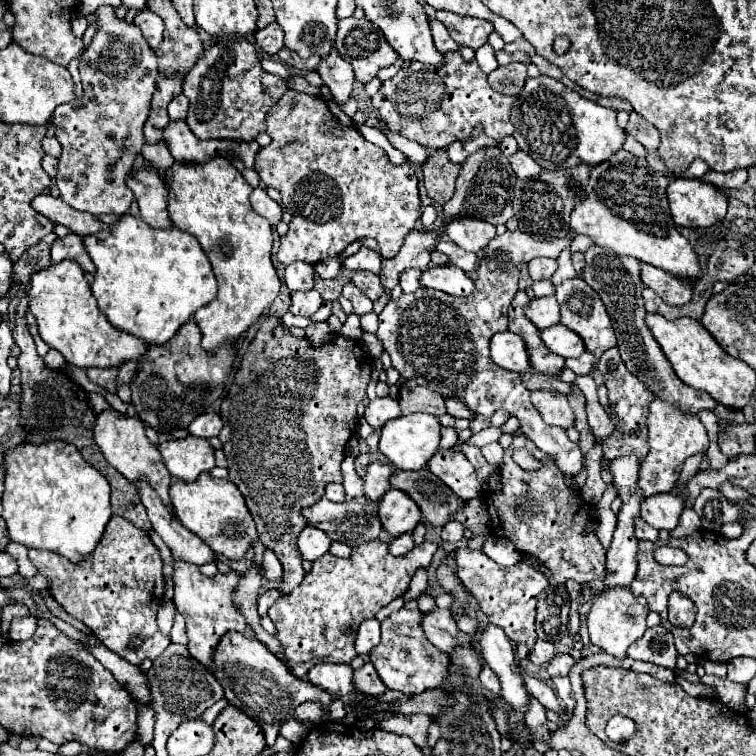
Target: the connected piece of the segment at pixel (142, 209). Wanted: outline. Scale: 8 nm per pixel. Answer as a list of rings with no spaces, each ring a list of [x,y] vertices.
[[[141,169],[127,179],[129,189],[135,193],[141,219],[153,229],[169,229],[173,223],[167,211],[167,185],[155,169]]]

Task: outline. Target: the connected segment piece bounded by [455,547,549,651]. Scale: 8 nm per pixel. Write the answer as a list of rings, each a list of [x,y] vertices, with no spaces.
[[[469,547],[457,549],[455,561],[457,561],[457,575],[461,583],[473,593],[487,619],[503,627],[503,631],[513,643],[525,643],[531,651],[531,647],[537,641],[535,629],[537,599],[541,591],[547,589],[549,579],[533,565],[521,561],[513,567],[501,567],[493,559],[489,559],[483,551],[473,551]]]

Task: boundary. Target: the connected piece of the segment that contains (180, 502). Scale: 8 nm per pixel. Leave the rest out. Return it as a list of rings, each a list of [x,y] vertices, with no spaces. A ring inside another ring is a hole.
[[[203,473],[199,475],[199,479],[195,479],[195,483],[175,481],[169,489],[169,497],[179,521],[191,533],[201,537],[217,555],[241,561],[259,537],[255,521],[251,519],[251,513],[243,503],[243,495],[239,495],[237,487],[229,479],[215,479],[209,473]]]

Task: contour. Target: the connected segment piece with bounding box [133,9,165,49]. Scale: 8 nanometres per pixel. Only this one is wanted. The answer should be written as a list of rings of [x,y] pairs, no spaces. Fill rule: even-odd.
[[[143,9],[143,11],[137,13],[137,17],[135,17],[133,23],[143,31],[143,37],[147,39],[147,43],[149,43],[151,49],[157,49],[157,47],[163,43],[165,25],[163,25],[163,21],[159,19],[159,15],[151,13],[149,9]]]

